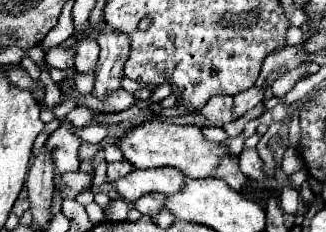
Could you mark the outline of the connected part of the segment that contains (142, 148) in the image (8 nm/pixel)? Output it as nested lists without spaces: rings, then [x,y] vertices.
[[[145,121],[143,125],[131,129],[125,137],[121,137],[119,149],[135,169],[175,167],[191,179],[201,177],[223,179],[235,191],[241,191],[243,185],[247,185],[249,181],[239,169],[239,155],[231,155],[231,151],[221,143],[207,141],[199,127],[183,127],[167,121]]]

